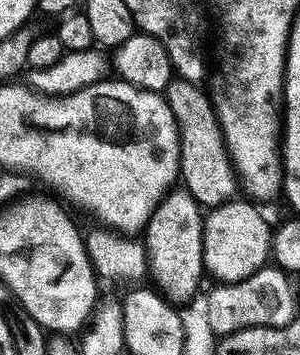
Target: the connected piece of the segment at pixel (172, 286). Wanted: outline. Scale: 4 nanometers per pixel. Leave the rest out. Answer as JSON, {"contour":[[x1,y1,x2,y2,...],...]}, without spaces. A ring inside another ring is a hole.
{"contour":[[184,188,171,189,152,212,144,227,148,270,158,281,157,287,174,304,186,302,198,290,198,281,204,275,202,265,202,227,204,210]]}

